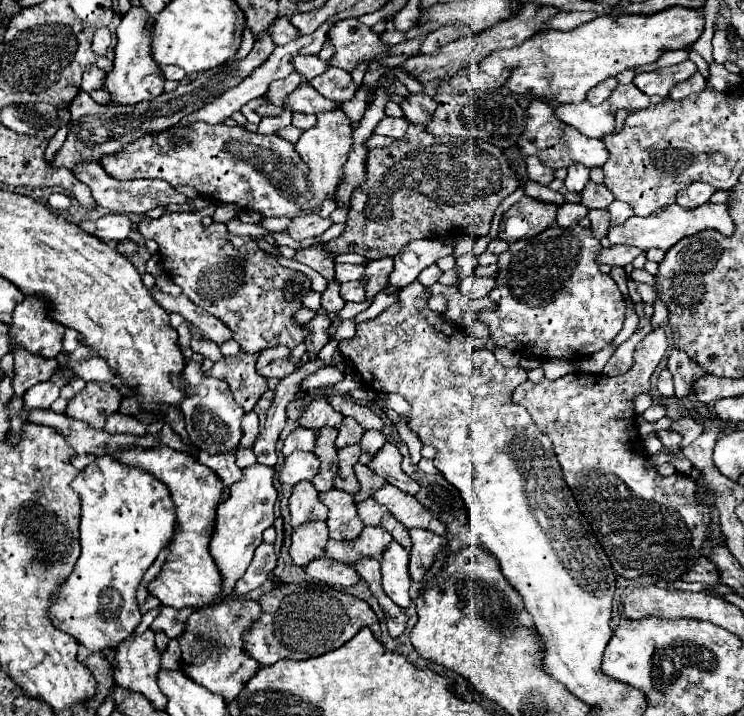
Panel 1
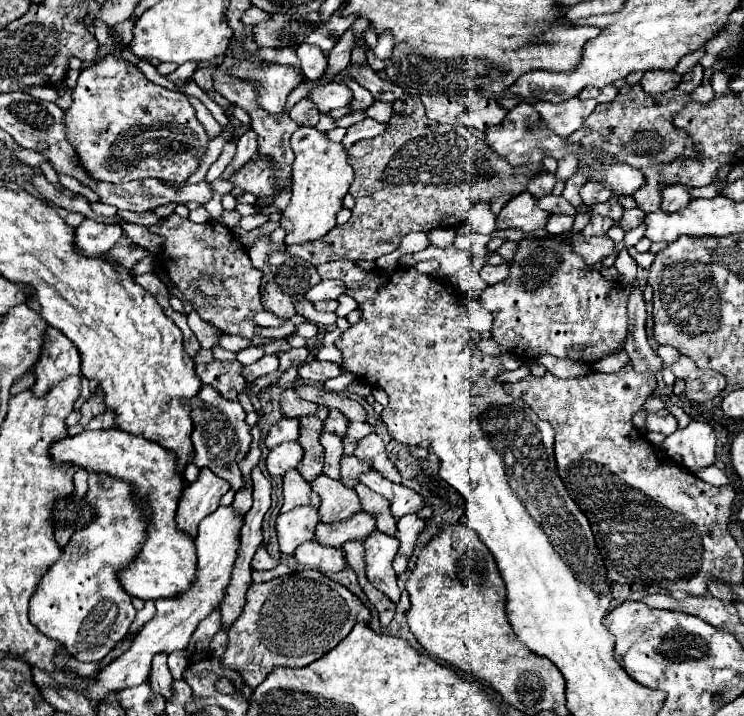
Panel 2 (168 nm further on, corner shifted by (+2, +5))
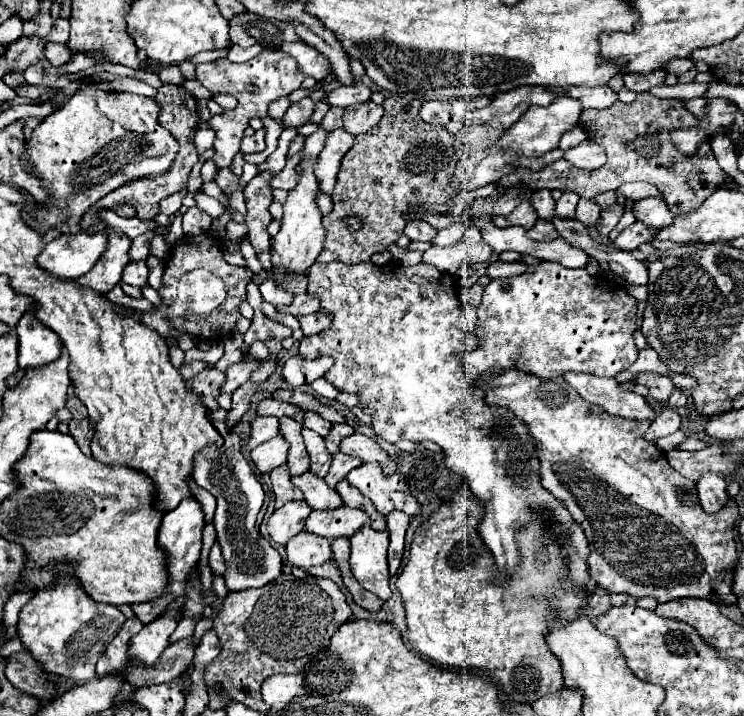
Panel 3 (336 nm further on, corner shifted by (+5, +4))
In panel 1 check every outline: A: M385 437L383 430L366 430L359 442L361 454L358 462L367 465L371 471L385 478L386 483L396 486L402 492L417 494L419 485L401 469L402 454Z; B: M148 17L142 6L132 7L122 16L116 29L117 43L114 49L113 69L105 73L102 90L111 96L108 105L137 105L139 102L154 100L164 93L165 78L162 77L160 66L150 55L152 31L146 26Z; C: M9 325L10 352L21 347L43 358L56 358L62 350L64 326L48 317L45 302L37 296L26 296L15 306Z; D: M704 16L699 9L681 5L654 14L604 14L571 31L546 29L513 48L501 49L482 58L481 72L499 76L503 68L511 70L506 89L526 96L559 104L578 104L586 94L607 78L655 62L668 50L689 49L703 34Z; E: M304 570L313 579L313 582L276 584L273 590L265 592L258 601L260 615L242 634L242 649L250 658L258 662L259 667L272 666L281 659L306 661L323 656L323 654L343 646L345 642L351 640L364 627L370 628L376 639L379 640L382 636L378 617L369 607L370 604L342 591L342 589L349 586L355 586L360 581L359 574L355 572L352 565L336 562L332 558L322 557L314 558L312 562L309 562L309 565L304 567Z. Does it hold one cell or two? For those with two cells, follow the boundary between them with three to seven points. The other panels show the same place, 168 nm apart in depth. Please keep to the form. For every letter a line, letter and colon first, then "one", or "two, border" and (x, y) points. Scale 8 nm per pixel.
A: two, border (386, 441), (373, 454), (368, 464)
B: one
C: one
D: one
E: two, border (313, 582), (317, 581), (341, 589)

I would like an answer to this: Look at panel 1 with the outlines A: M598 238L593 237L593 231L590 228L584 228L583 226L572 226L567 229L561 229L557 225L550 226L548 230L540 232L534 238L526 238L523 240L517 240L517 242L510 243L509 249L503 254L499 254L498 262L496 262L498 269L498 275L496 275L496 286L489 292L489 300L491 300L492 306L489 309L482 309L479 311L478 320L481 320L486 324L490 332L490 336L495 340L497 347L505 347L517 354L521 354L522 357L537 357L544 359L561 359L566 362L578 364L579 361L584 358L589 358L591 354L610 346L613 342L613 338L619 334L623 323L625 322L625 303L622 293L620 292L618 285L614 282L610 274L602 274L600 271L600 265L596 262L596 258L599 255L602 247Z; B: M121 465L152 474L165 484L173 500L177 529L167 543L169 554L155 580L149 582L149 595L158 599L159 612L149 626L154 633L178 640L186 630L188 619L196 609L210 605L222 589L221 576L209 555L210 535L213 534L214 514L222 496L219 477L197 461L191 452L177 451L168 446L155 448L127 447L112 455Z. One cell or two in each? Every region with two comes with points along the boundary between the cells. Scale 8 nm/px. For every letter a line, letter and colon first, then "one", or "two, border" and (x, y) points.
A: one
B: two, border (160, 605), (169, 605), (175, 608), (189, 606), (195, 609)

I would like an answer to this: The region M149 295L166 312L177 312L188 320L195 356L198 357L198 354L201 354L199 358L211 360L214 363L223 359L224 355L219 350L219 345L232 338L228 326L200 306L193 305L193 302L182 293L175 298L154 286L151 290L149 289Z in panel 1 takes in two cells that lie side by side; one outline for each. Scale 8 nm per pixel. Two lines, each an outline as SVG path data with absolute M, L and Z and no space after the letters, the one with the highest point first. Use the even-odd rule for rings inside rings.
M154 286L151 290L149 289L149 295L166 312L177 312L185 320L188 320L190 325L196 326L200 339L220 345L232 338L232 333L230 333L228 326L225 326L223 322L218 321L200 306L193 305L193 302L182 293L175 298L161 292L157 286Z
M190 325L191 335L192 335L192 349L195 356L201 354L199 358L211 360L211 362L219 362L222 360L224 355L221 353L219 345L214 344L214 342L205 341L205 339L200 339L200 334L196 326Z

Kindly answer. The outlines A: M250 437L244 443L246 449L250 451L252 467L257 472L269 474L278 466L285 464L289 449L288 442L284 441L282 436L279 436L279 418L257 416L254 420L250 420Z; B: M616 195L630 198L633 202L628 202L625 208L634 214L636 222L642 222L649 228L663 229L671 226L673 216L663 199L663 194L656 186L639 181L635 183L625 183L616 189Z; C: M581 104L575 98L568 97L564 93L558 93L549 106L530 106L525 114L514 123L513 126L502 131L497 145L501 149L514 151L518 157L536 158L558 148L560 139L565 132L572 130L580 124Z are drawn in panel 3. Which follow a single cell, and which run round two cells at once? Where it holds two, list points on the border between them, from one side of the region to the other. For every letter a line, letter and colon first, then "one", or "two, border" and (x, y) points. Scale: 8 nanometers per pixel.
A: two, border (279, 436), (259, 443), (250, 451)
B: two, border (662, 198), (650, 196), (633, 201)
C: one

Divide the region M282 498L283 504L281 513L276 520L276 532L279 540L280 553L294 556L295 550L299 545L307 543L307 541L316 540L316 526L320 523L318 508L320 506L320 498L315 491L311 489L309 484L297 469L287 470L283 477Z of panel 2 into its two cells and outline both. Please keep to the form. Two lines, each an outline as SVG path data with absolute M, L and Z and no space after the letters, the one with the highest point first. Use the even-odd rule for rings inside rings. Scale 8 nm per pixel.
M297 469L287 470L282 480L283 504L280 510L281 512L286 513L291 511L291 509L306 505L319 508L320 498L311 489L311 484L305 481Z
M299 506L286 513L281 512L276 520L276 532L280 553L294 556L299 545L316 540L316 526L320 523L318 508Z

